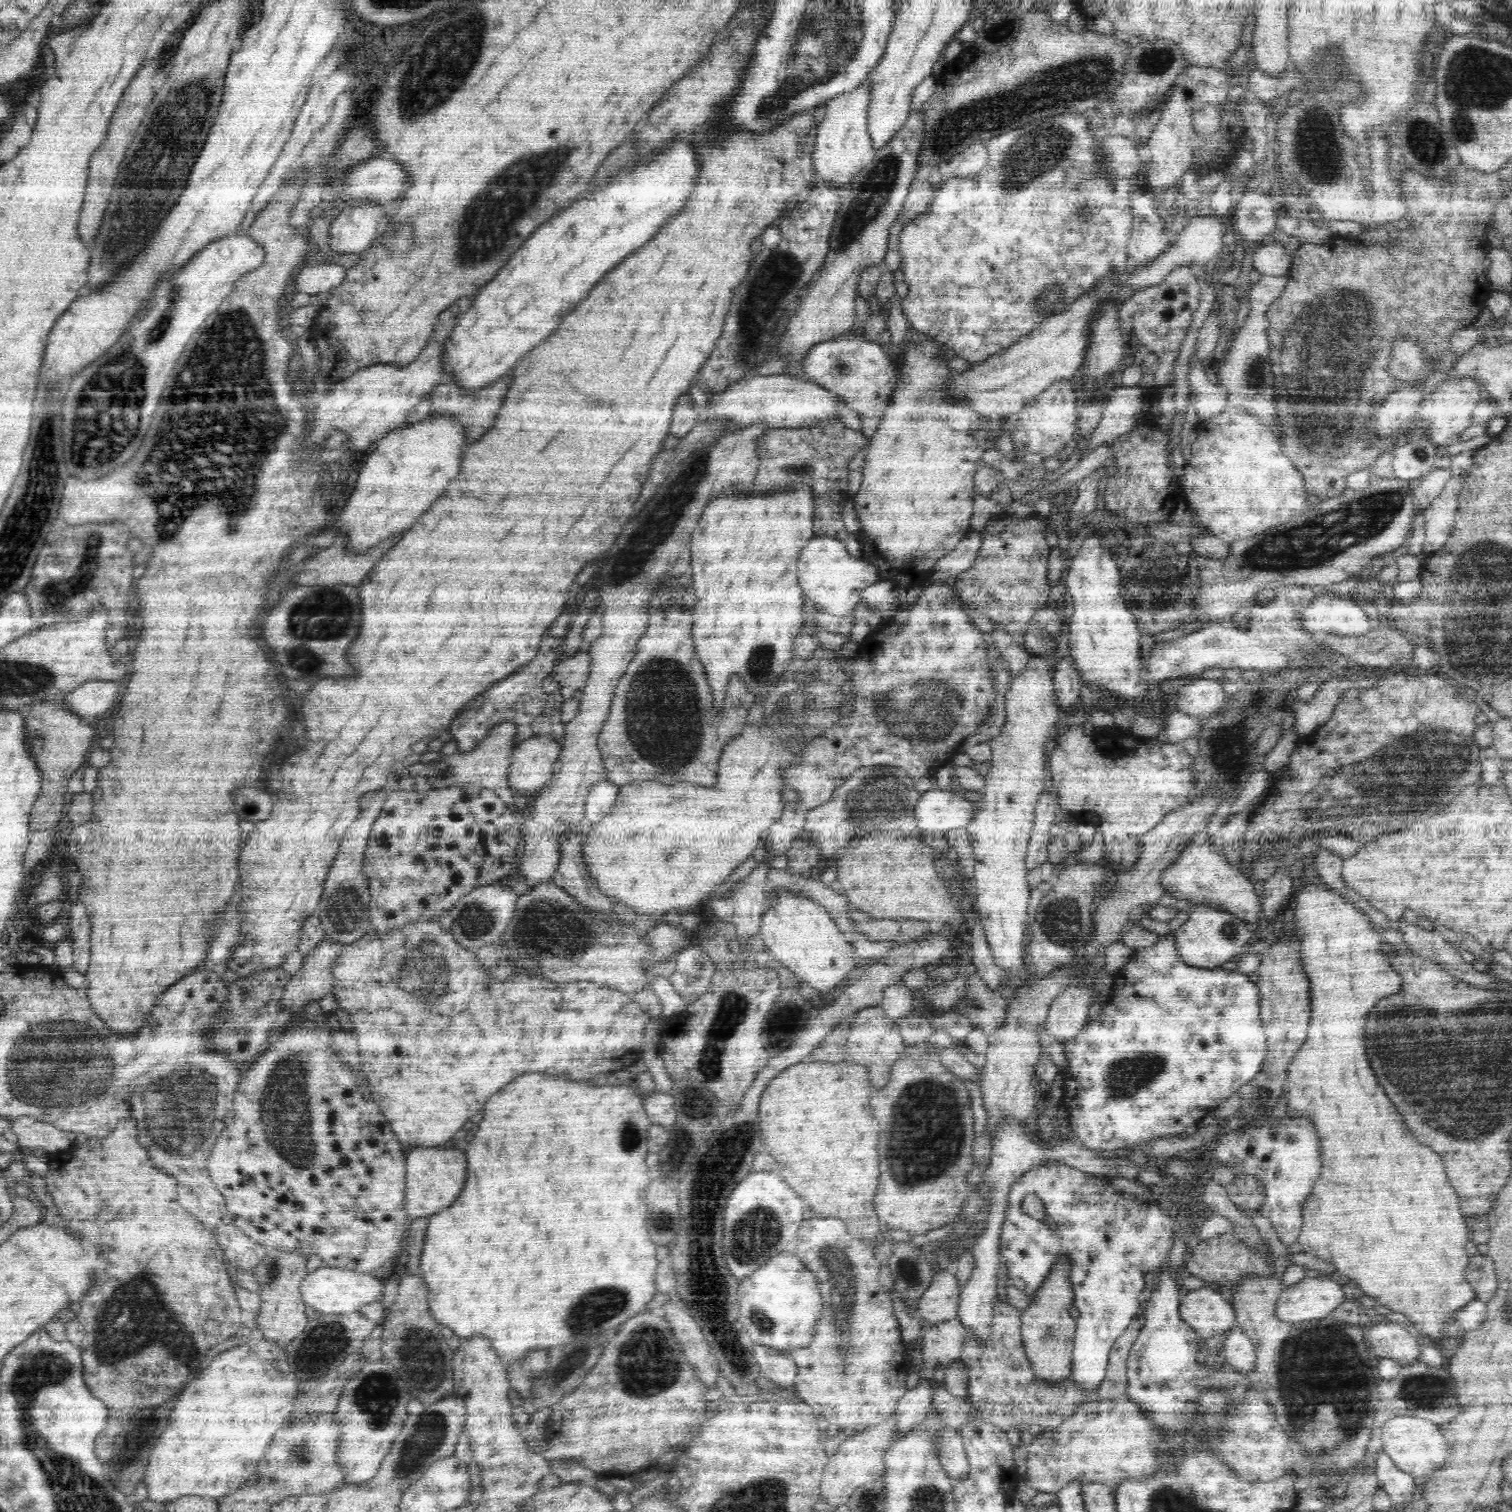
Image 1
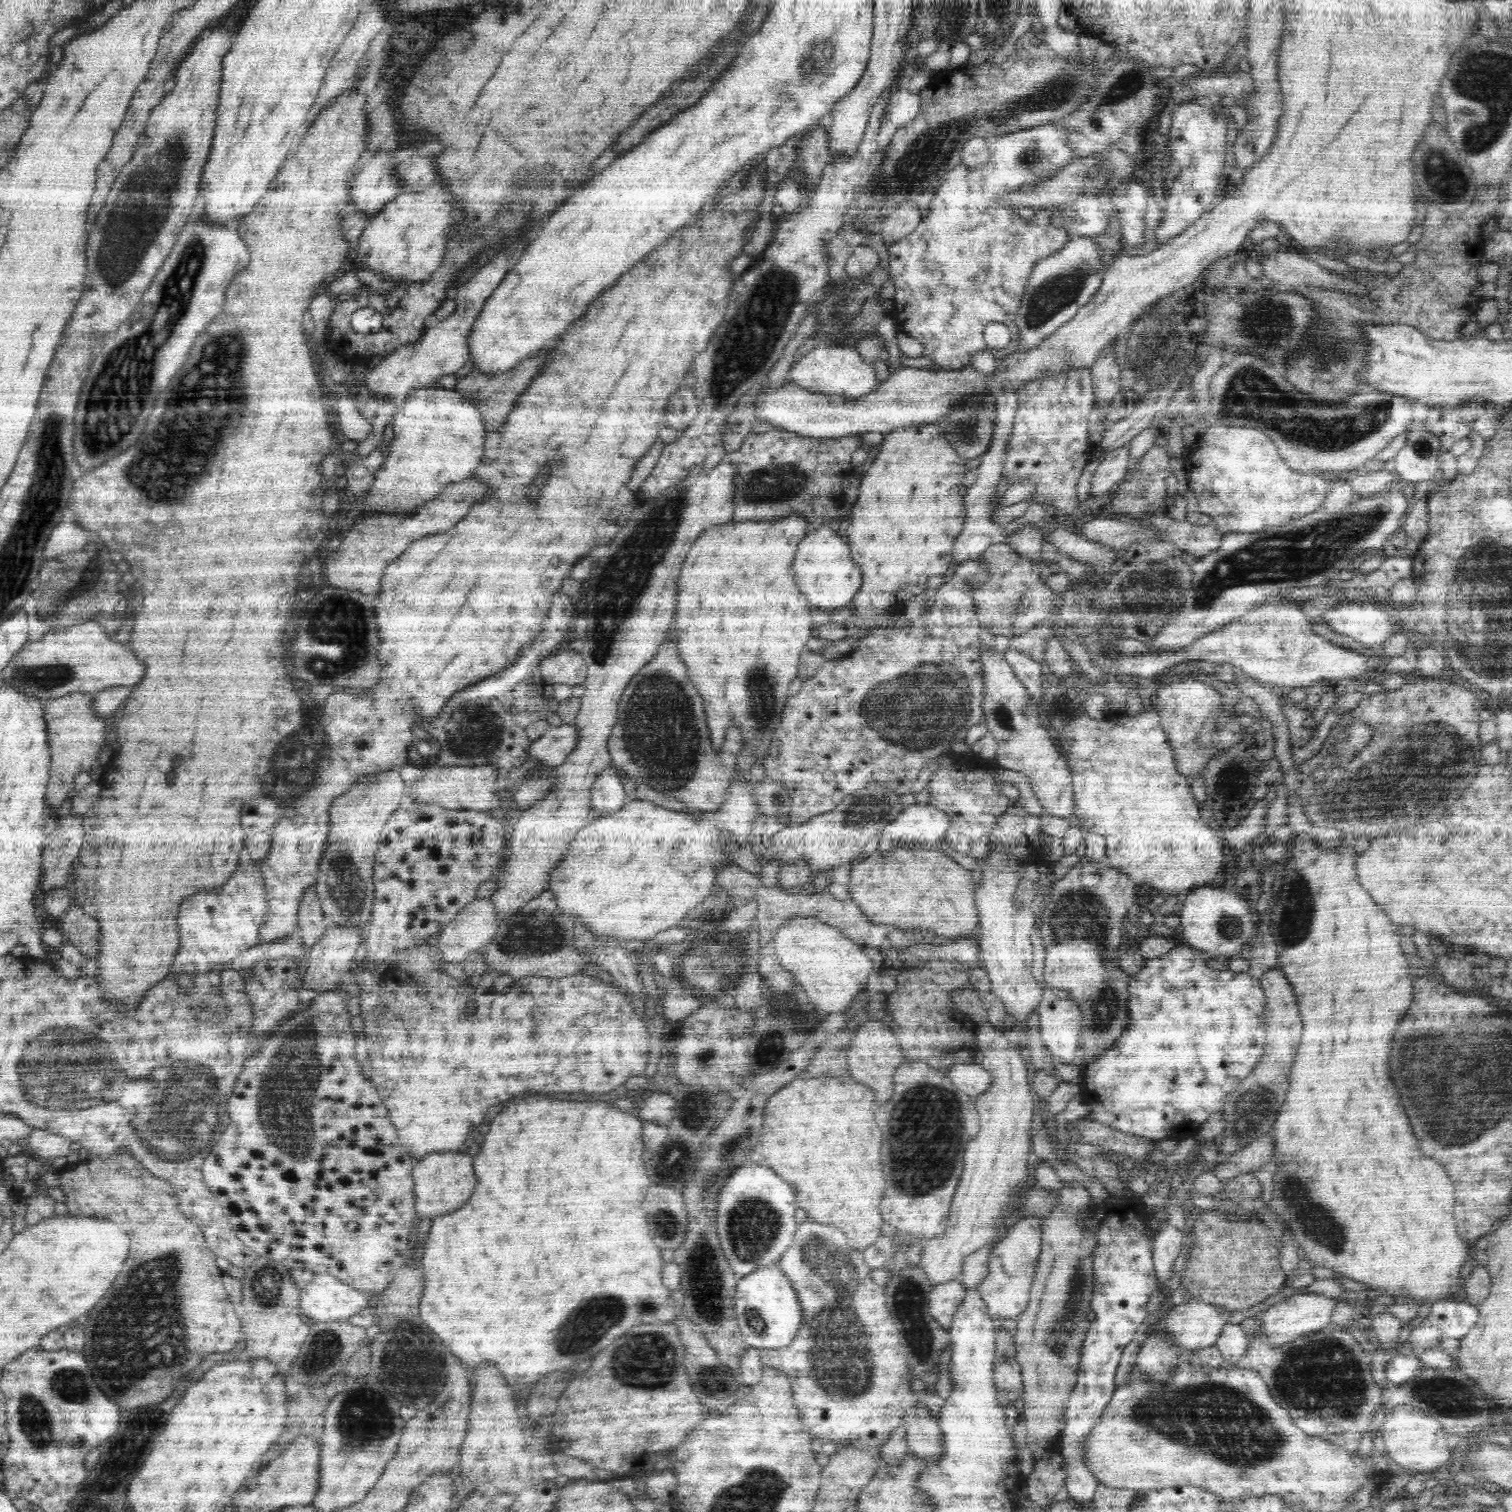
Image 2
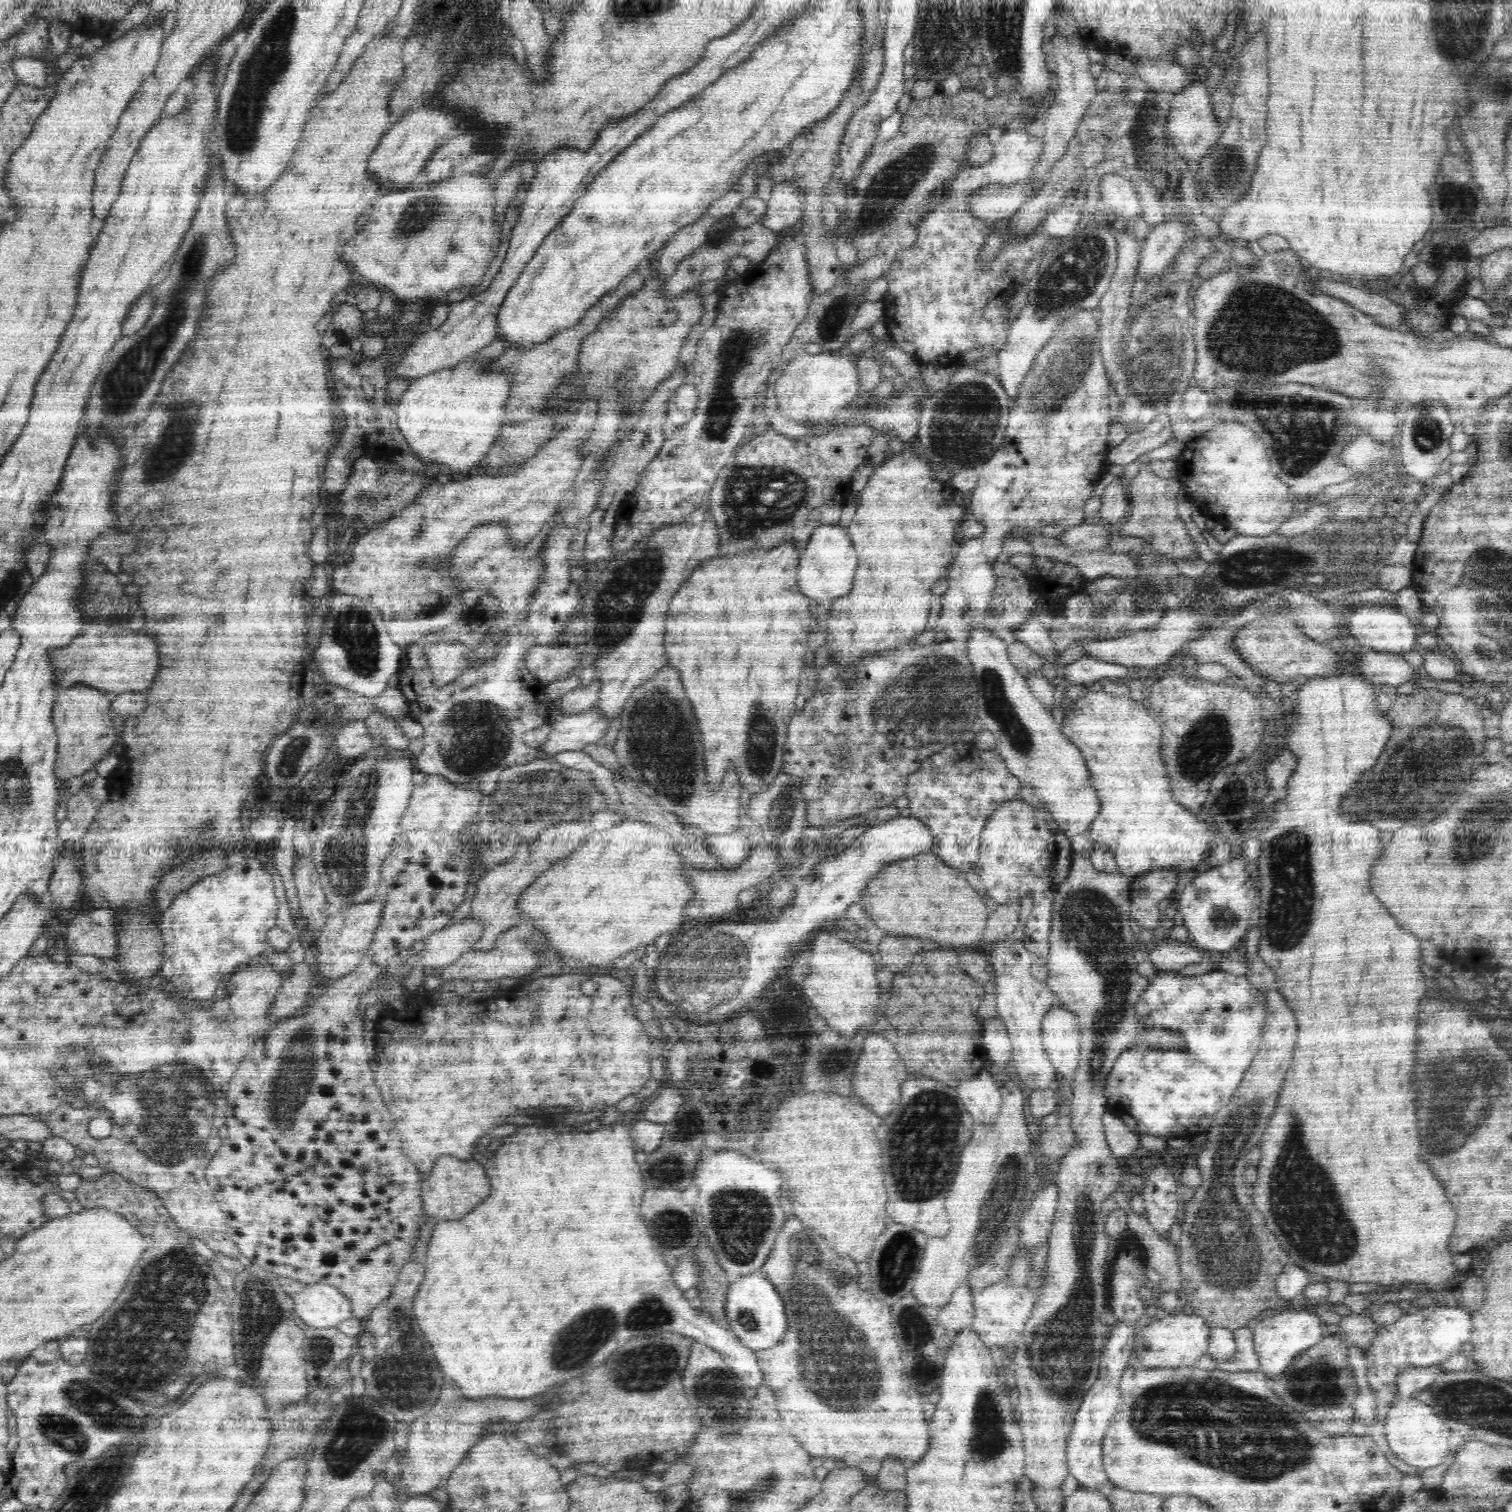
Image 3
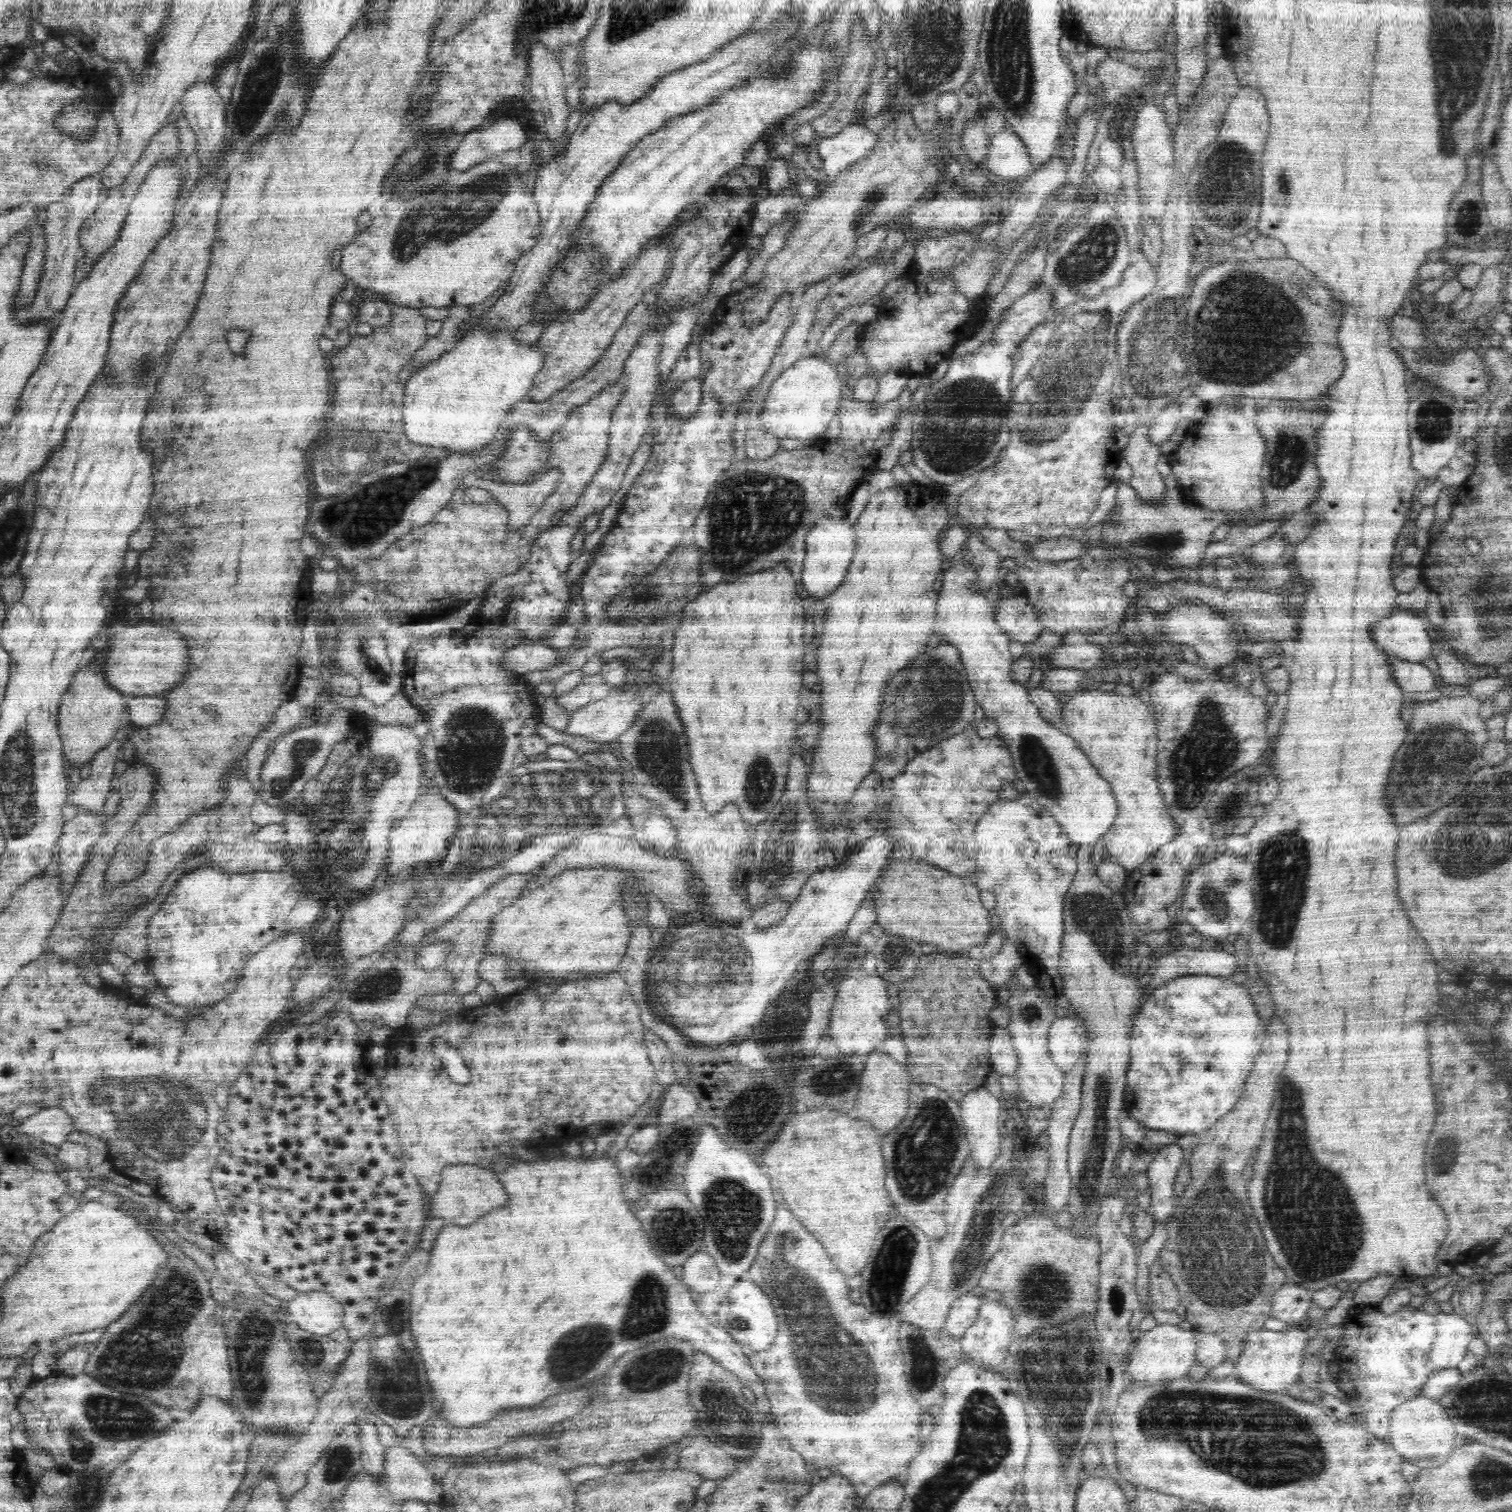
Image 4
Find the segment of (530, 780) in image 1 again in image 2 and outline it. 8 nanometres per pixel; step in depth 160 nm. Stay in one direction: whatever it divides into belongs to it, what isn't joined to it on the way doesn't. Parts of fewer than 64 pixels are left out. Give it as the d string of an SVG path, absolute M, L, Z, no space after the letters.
M562 722L560 726L552 727L542 737L532 741L528 750L528 759L535 758L529 759L536 762L534 768L558 767L576 748L576 744L578 744L576 725Z

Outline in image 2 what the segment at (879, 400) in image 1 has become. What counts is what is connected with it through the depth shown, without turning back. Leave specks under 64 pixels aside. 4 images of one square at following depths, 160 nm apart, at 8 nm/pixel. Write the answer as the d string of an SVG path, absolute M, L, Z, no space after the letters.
M819 344L796 359L788 371L787 380L812 393L859 398L874 392L880 386L873 365L866 362L855 347Z

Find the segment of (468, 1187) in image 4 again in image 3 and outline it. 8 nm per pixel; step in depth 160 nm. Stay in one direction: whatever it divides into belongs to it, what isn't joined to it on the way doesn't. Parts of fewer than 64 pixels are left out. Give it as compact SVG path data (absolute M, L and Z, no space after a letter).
M446 1155L440 1156L434 1162L430 1176L422 1176L420 1188L424 1215L436 1217L440 1221L464 1218L472 1208L476 1208L480 1202L484 1202L492 1190L488 1176L478 1162L464 1162L454 1156Z

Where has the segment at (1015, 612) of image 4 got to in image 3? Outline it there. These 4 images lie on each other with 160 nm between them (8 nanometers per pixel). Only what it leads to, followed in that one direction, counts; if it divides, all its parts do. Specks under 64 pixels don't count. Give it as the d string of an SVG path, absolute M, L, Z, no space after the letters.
M1034 615L1029 621L1011 631L1016 641L1022 641L1045 661L1055 662L1060 652L1054 648L1050 633Z

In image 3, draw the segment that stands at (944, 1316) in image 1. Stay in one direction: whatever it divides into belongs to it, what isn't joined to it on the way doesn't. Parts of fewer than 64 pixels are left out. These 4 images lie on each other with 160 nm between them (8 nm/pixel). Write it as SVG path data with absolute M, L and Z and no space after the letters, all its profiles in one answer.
M960 1285L954 1291L950 1302L936 1311L936 1321L945 1326L949 1332L958 1333L970 1328L975 1317L973 1294L973 1288Z

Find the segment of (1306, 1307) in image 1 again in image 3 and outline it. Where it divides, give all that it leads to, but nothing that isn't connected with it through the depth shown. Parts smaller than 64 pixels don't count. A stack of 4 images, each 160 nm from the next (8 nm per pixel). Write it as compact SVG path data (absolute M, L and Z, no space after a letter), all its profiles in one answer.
M1308 1308L1285 1310L1283 1313L1260 1321L1253 1328L1254 1352L1260 1363L1258 1371L1268 1380L1278 1379L1287 1372L1298 1356L1318 1345L1326 1331L1327 1328L1320 1317Z

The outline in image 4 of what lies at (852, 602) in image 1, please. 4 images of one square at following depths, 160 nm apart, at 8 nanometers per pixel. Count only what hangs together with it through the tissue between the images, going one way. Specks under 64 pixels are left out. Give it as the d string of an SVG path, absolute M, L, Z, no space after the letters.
M833 516L820 520L806 535L802 584L812 597L821 599L828 596L832 590L842 584L857 549L854 538L853 525L844 517Z

